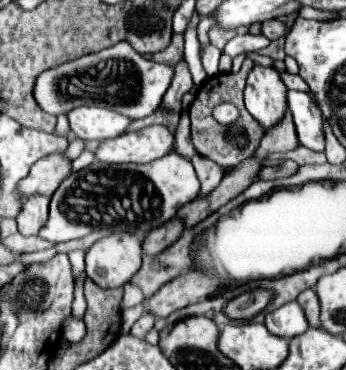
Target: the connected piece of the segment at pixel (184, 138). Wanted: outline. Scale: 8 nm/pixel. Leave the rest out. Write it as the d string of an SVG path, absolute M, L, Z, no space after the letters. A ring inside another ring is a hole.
M182 111L182 115L180 115L180 123L176 129L176 153L186 157L186 159L192 159L196 155L196 149L192 147L192 141L190 141L188 111Z

